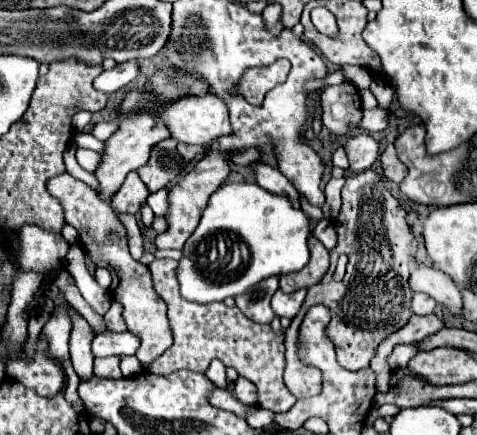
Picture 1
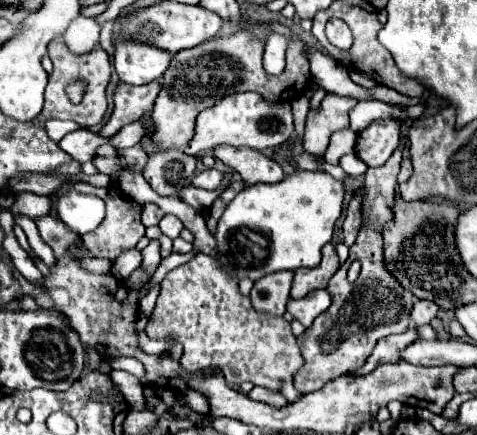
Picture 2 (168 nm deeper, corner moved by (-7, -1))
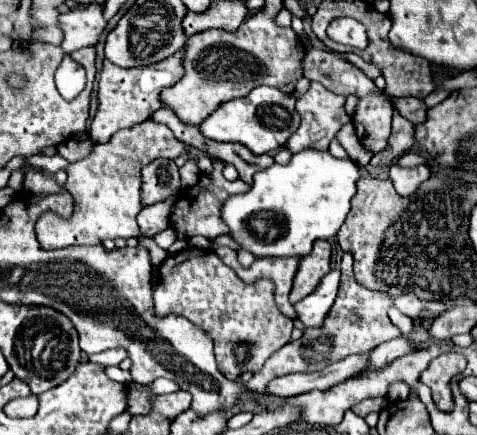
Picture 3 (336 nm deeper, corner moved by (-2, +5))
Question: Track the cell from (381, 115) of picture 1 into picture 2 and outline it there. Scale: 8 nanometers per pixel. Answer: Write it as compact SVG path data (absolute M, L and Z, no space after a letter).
M360 100L352 110L350 110L350 128L358 134L362 132L372 120L376 118L420 118L424 114L424 106L408 106L406 110L396 110L386 102L380 100Z

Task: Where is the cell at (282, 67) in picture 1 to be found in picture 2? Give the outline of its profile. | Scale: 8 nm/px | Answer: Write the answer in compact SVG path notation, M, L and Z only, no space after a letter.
M270 22L268 30L288 38L286 70L280 76L272 76L262 68L264 40L254 36L250 30L236 30L230 36L214 36L194 48L174 54L168 70L160 80L162 90L156 98L154 114L150 116L150 124L156 128L152 142L160 148L182 148L194 136L196 116L232 92L254 90L268 98L268 102L292 102L300 98L312 80L308 60L304 56L306 44L280 22Z

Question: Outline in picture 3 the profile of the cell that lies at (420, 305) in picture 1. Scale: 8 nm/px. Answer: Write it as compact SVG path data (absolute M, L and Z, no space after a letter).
M411 294L397 296L393 304L395 304L405 316L409 316L409 318L419 318L421 312L423 312L423 302L421 302L417 296L411 296Z

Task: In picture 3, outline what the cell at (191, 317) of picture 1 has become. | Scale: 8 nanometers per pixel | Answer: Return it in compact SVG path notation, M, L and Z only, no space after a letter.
M187 248L185 252L169 256L161 264L159 286L153 294L155 316L163 318L169 314L177 314L177 316L183 316L189 322L193 322L197 328L205 330L215 344L217 366L225 378L237 380L243 372L253 372L253 374L259 372L263 368L265 360L291 340L291 330L293 330L291 318L283 316L283 312L279 312L279 308L273 302L275 286L271 284L271 280L259 280L255 284L245 284L235 274L233 268L229 268L227 264L223 264L219 260L219 256L213 250L203 250L203 252L195 252L195 250L199 250L199 248Z

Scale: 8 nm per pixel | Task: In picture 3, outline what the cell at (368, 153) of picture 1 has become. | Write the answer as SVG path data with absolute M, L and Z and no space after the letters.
M371 94L359 98L353 116L353 126L357 130L359 142L371 154L377 154L387 146L387 138L391 134L391 116L393 116L393 106L385 96Z

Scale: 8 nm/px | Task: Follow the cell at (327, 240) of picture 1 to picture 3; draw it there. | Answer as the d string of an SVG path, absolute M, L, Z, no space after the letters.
M333 268L327 276L323 276L323 280L319 282L319 288L315 288L315 292L311 292L311 296L305 296L303 300L299 300L295 304L297 318L305 326L321 326L323 324L323 318L327 316L331 304L335 302L339 278L341 278L341 270Z

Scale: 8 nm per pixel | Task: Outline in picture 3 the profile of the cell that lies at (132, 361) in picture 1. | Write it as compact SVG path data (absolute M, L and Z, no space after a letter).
M107 350L107 352L101 352L101 354L93 354L89 356L91 362L97 362L97 364L103 364L103 366L117 366L123 358L127 358L127 352L123 350Z

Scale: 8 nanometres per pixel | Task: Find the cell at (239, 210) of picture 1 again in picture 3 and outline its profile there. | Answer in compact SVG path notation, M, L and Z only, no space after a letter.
M303 150L293 154L287 166L273 164L267 170L261 170L253 176L253 186L245 194L229 196L221 208L221 220L229 226L229 236L239 244L239 250L251 252L255 258L273 258L273 256L307 256L315 240L327 240L337 234L341 228L351 198L355 196L355 182L359 178L359 168L351 160L333 158L329 152Z

